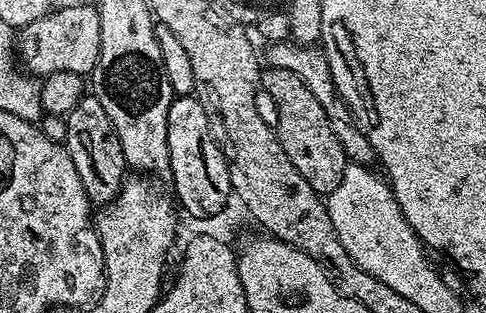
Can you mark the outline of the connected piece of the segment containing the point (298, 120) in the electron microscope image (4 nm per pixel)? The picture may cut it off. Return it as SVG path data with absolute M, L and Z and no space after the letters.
M266 66L261 72L260 90L269 94L273 107L277 110L275 130L277 139L283 145L283 153L287 153L287 161L299 169L303 181L315 189L315 193L328 197L335 189L339 189L339 181L343 177L343 169L347 162L343 153L343 145L339 145L339 137L331 130L331 121L327 121L327 113L323 113L323 105L315 101L311 89L291 73L291 69L279 69Z

